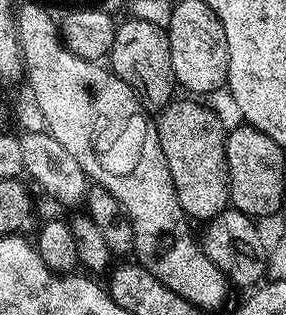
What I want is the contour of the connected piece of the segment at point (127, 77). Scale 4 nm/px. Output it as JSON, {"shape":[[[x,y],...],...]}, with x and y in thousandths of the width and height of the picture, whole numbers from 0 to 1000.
{"shape":[[[444,57],[434,76],[420,73],[406,86],[395,146],[381,168],[381,213],[409,235],[409,248],[423,248],[423,260],[448,267],[486,302],[490,324],[517,349],[566,349],[615,314],[619,270],[580,89],[535,70]]]}

